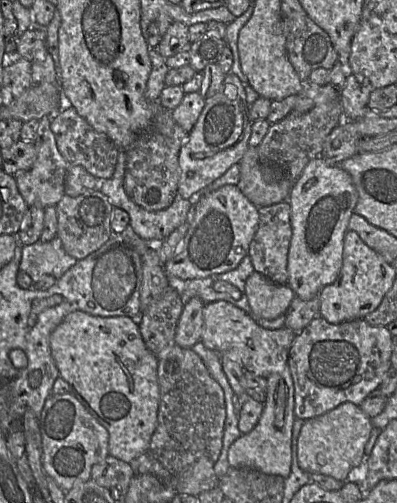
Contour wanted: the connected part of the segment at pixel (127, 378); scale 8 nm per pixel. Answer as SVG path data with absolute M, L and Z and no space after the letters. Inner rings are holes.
M76 310L64 317L61 323L54 329L50 335L50 350L59 370L60 376L64 378L70 385L71 393L76 397L86 410L98 420L109 432L108 451L109 455L119 458L123 461L130 462L134 458L141 455L150 445L153 433L157 427L158 409L160 402L160 391L158 381L158 359L146 347L145 342L139 330L139 325L135 320L127 316L101 317L94 316L89 313Z

